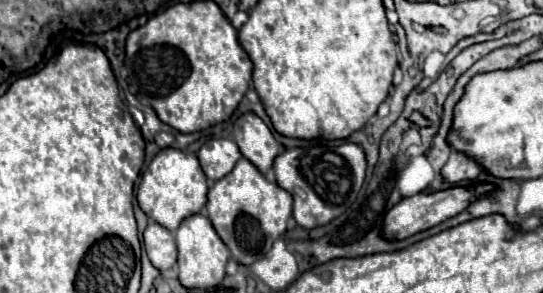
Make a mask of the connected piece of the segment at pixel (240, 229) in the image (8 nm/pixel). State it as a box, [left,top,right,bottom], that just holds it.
[206,157,292,265]

